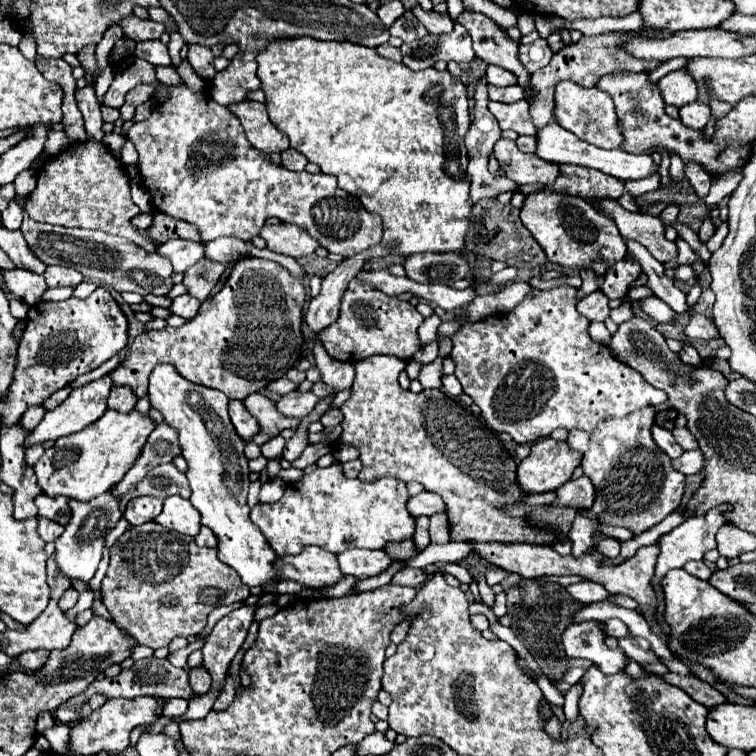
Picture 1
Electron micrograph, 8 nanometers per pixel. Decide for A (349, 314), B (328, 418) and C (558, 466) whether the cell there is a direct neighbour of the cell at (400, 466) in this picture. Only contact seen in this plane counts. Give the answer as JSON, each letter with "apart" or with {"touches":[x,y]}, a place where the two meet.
{"A":{"touches":[383,354]},"B":{"touches":[342,414]},"C":{"touches":[517,481]}}

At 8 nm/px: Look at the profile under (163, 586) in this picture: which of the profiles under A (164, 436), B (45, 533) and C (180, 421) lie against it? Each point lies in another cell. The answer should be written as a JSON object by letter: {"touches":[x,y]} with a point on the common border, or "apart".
{"A":"apart","B":"apart","C":{"touches":[232,568]}}

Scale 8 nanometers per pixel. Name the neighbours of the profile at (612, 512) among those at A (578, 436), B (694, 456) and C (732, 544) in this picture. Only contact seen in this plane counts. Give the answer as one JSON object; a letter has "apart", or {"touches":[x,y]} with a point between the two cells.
{"A":{"touches":[588,443]},"B":{"touches":[676,469]},"C":"apart"}

